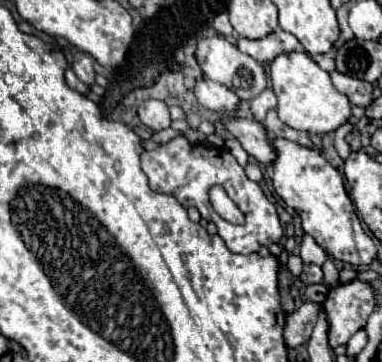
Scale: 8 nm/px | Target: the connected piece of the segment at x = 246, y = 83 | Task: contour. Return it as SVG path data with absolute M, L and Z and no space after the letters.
M214 35L214 37L208 37L208 39L200 39L198 45L196 45L196 61L202 69L202 75L232 89L240 99L254 99L256 95L260 95L264 89L266 89L266 73L264 73L264 67L238 51L238 47L234 43L230 43L226 37L220 37L220 35Z

